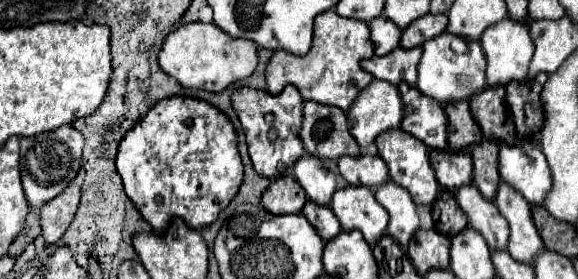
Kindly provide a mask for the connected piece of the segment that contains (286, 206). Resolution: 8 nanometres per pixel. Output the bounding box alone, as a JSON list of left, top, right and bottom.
[263,174,307,214]

